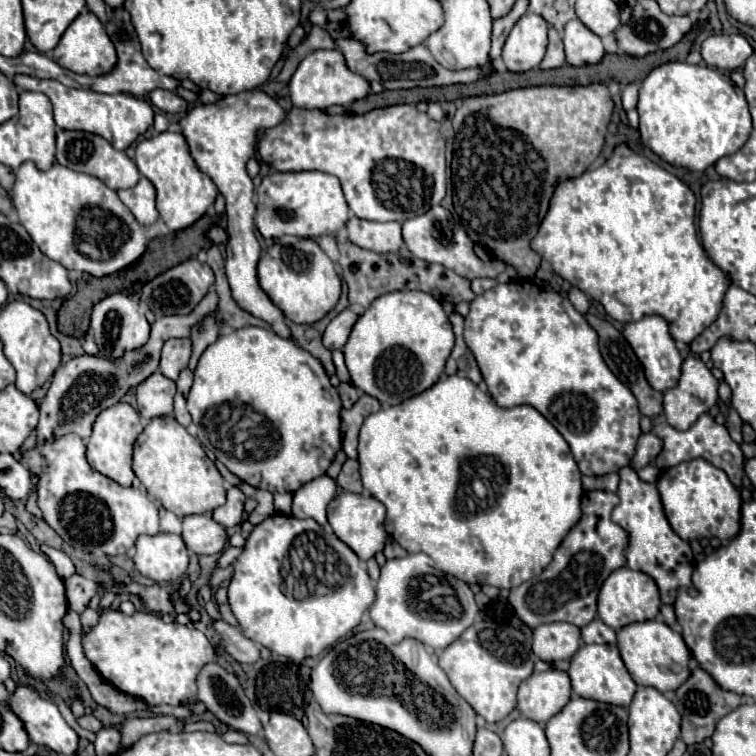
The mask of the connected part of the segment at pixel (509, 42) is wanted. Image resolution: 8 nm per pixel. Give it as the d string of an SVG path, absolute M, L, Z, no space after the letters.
M524 13L506 37L502 59L510 71L522 73L540 65L548 45L548 23L534 13Z

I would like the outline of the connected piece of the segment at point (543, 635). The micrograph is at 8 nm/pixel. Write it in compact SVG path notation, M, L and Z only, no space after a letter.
M548 623L532 631L532 651L542 661L570 659L578 647L580 629L572 623Z

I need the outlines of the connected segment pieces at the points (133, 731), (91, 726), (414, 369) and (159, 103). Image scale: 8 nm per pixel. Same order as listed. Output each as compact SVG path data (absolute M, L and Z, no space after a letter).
M158 715L158 717L146 717L146 719L128 719L122 723L122 749L132 747L142 735L170 729L176 723L174 717Z
M82 715L82 717L78 717L78 723L80 723L80 727L82 729L88 729L88 731L100 731L104 725L102 725L102 721L98 721L94 715Z
M392 291L374 299L374 303L354 323L352 333L342 349L350 381L364 393L376 397L382 405L398 405L432 387L444 373L444 363L454 347L454 333L442 305L424 291Z
M154 89L148 97L150 97L150 103L154 107L158 107L160 111L164 111L164 113L186 113L188 111L188 103L172 91Z

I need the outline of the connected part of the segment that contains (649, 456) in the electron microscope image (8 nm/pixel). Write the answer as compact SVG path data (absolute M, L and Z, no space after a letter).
M654 433L640 435L638 437L638 445L636 445L634 459L630 461L630 467L636 469L636 471L640 471L648 463L652 463L660 451L662 451L662 441Z

